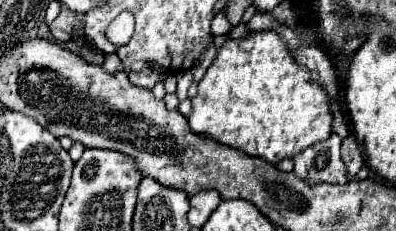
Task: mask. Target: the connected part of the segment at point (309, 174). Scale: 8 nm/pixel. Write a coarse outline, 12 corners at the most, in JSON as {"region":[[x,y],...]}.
{"region":[[342,137],[310,145],[294,157],[308,185],[348,183]]}

